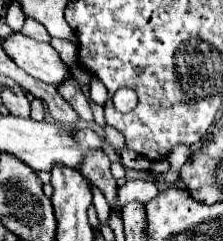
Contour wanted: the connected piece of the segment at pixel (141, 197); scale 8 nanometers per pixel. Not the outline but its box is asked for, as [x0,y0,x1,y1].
[116,181,158,205]

